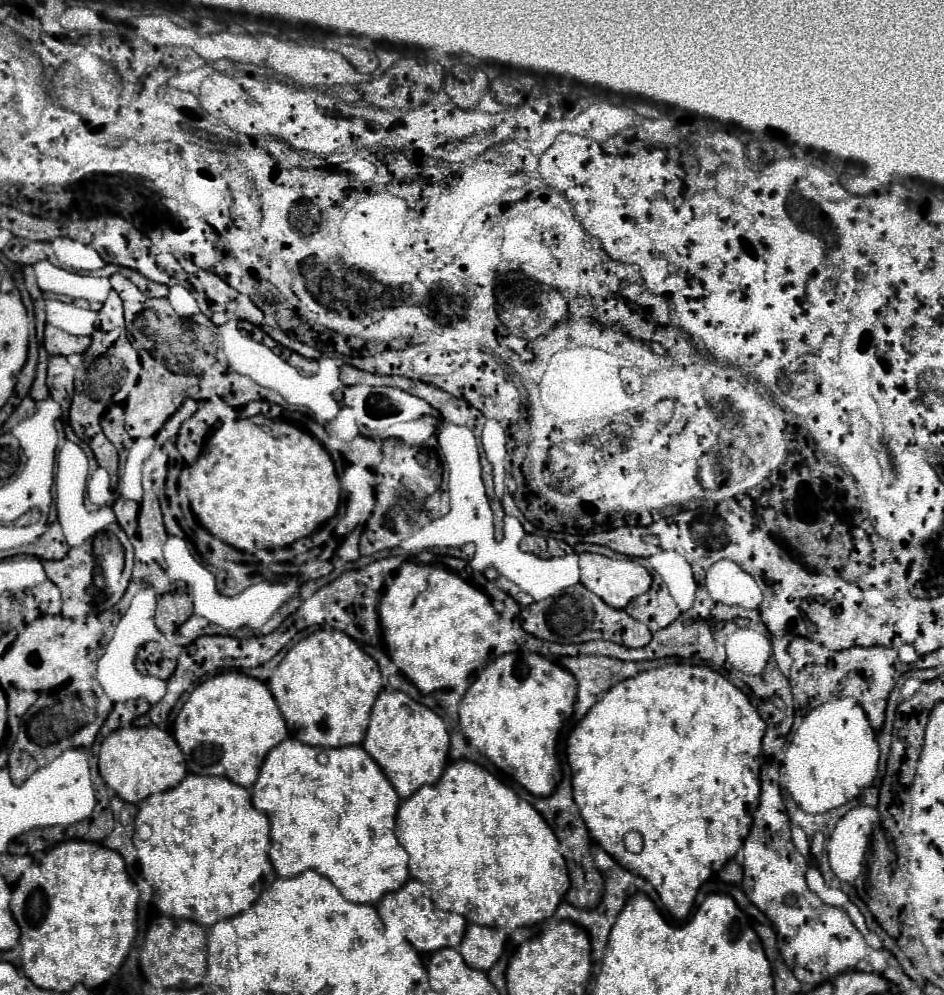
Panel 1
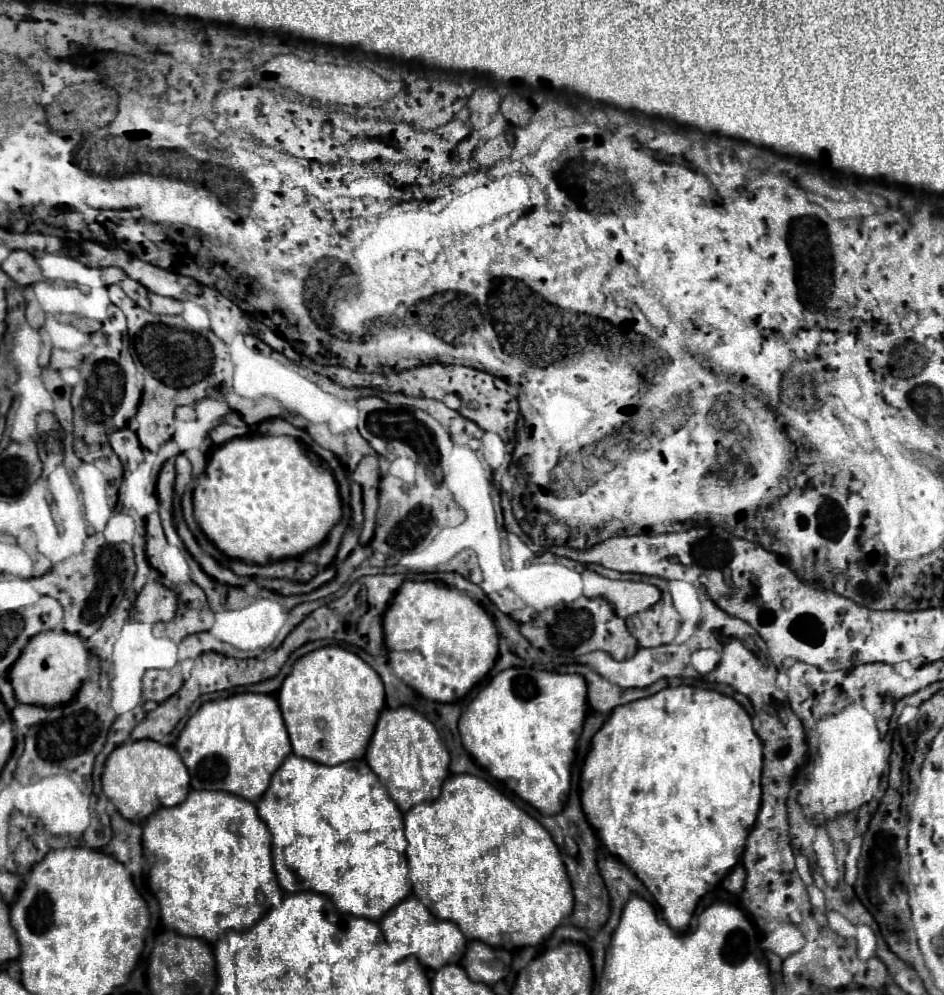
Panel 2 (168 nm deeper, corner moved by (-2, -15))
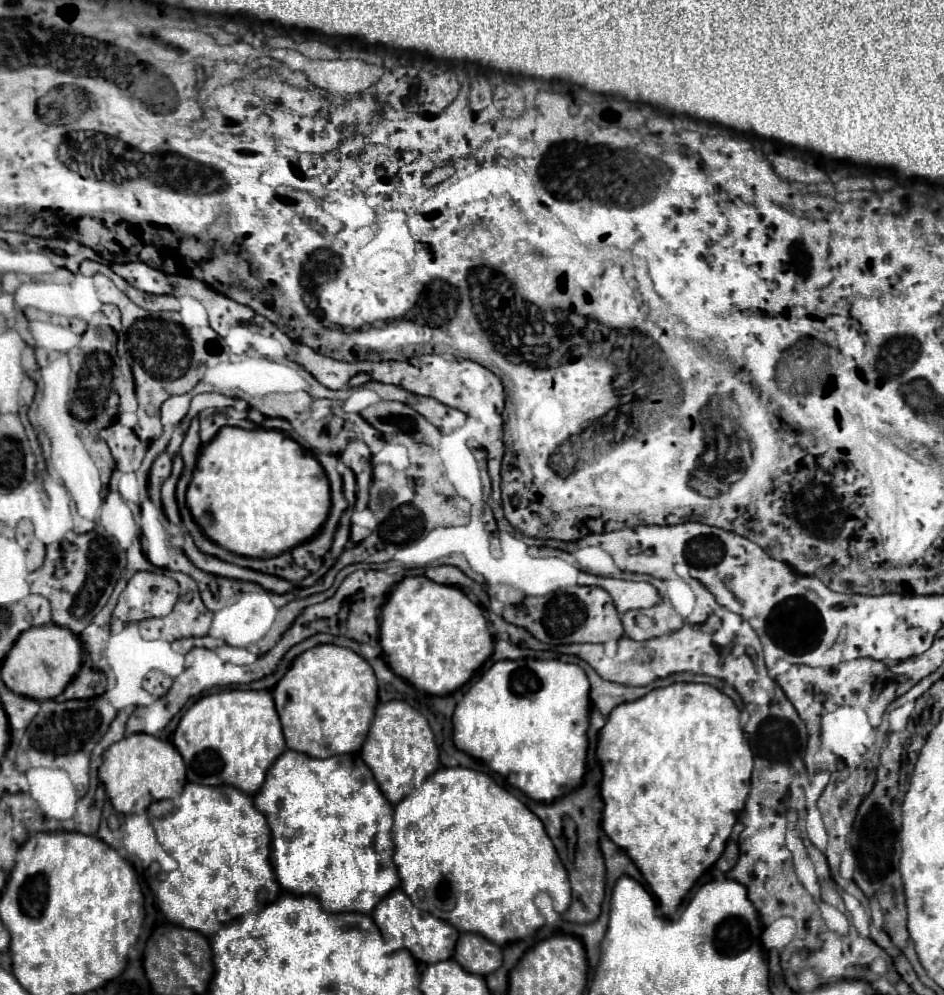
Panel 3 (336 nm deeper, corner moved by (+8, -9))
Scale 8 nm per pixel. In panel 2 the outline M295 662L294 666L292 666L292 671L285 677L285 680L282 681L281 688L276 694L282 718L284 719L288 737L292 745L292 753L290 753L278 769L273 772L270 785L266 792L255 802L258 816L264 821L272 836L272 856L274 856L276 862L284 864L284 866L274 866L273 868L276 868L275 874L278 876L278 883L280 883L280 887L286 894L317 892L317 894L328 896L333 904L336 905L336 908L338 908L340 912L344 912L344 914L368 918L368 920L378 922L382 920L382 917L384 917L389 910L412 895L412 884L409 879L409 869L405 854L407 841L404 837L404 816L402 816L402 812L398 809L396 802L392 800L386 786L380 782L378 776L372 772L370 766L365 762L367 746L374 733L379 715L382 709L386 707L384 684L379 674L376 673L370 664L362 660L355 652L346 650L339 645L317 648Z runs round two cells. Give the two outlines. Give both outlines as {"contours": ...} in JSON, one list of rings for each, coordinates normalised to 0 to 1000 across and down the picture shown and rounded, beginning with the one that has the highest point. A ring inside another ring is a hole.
{"contours":[[[[359,648],[336,651],[313,665],[292,697],[309,757],[346,770],[387,763],[401,719],[409,711],[401,677],[376,655]]],[[[307,757],[294,773],[289,776],[286,789],[274,804],[270,806],[270,809],[273,820],[280,825],[288,840],[288,860],[290,860],[292,866],[301,868],[301,870],[290,870],[289,872],[292,872],[291,878],[294,880],[294,887],[297,887],[297,891],[303,898],[336,896],[336,898],[347,901],[360,917],[372,921],[390,923],[390,925],[397,925],[398,927],[405,925],[405,922],[412,915],[436,899],[436,888],[433,883],[433,873],[429,858],[431,845],[428,841],[428,820],[426,820],[426,816],[422,813],[419,806],[415,804],[409,790],[394,776],[387,763],[369,765],[362,768],[356,768],[356,770],[346,770],[345,768],[335,767],[332,764],[325,764],[324,762],[319,762],[318,760],[314,760],[314,758]]]]}

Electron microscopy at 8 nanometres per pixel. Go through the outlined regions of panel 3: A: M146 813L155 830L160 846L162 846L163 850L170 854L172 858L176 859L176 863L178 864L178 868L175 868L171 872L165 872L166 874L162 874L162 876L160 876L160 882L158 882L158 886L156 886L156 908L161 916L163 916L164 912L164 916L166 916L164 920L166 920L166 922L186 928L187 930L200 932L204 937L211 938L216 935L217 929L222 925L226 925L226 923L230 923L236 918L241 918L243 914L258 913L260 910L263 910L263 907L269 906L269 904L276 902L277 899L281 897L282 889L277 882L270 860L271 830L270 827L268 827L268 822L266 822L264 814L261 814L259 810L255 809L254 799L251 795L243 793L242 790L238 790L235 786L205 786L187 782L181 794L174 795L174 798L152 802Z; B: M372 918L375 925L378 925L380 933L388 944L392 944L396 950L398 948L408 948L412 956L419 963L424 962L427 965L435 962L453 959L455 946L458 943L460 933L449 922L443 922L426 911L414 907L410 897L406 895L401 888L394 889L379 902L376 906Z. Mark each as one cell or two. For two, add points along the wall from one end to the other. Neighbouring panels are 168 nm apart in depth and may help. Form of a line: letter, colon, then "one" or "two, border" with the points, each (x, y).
A: one
B: one

